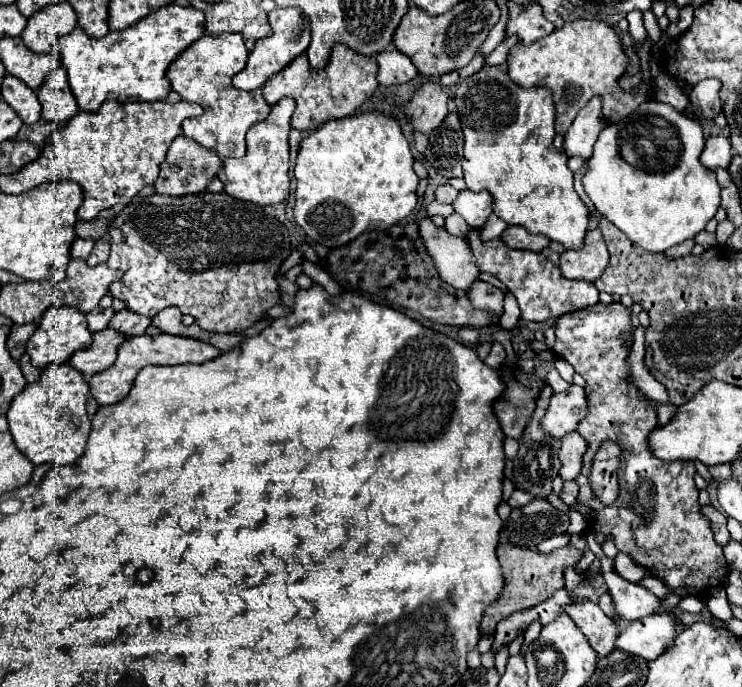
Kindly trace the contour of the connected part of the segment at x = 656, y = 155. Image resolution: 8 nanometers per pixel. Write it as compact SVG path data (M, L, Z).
M648 100L620 122L608 124L600 132L582 184L596 210L618 226L634 244L650 252L664 252L704 230L720 206L720 186L716 182L716 174L700 164L702 150L704 134L698 120L674 110L670 104Z

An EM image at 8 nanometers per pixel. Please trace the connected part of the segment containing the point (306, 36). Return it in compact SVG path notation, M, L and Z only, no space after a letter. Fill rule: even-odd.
M276 8L268 14L268 22L272 26L272 36L256 42L254 50L248 56L246 68L232 78L232 84L238 90L262 88L270 76L278 74L290 60L294 60L298 54L306 52L306 48L310 44L310 24L308 24L308 18L302 14L302 10L298 10L298 8Z

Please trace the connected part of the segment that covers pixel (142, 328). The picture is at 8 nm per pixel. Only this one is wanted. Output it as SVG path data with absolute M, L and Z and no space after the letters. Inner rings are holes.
M120 310L110 320L108 328L112 328L118 334L124 334L124 338L132 338L138 334L144 334L150 326L150 318L142 318L140 314L134 314L130 310Z

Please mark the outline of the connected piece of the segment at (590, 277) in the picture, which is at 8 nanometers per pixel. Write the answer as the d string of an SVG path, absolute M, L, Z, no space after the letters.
M600 228L586 234L582 250L566 250L560 254L560 272L570 280L594 282L608 266L608 250L604 246Z

